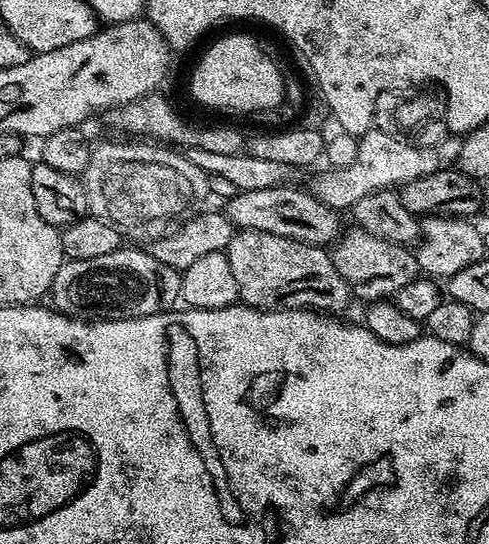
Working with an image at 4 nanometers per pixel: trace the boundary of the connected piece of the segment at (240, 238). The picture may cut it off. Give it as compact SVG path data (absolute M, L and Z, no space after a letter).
M243 229L234 232L227 252L231 271L235 275L237 296L254 309L311 309L326 315L341 315L349 305L351 286L345 282L343 275L339 275L339 271L335 271L328 248L299 243L295 239L285 239L283 235L273 235L267 231Z

